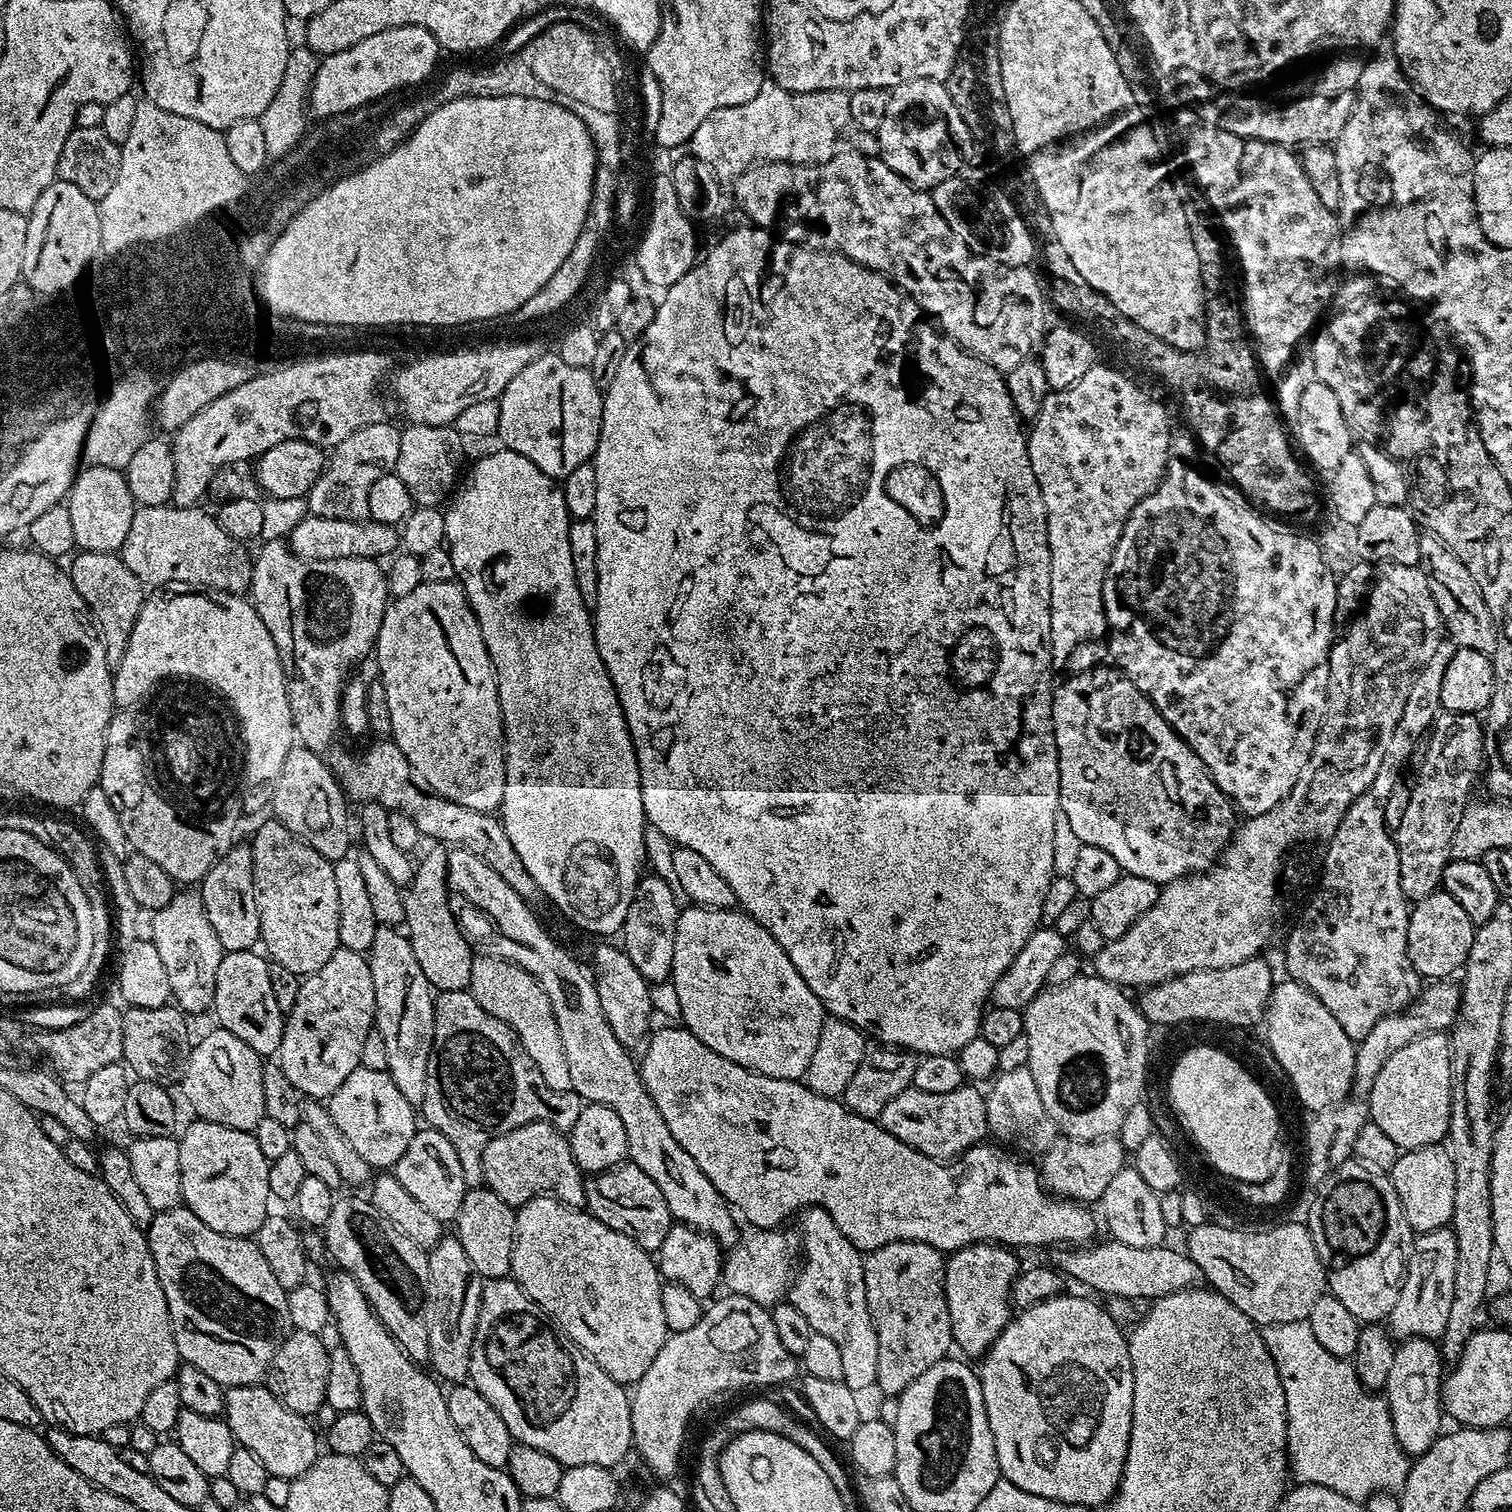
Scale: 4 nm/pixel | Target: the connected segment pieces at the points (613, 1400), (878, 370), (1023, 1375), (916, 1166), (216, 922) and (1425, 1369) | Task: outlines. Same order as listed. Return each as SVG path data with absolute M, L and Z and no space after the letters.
M511 1278L489 1280L482 1290L478 1326L470 1354L470 1383L506 1422L513 1441L550 1454L565 1468L602 1466L615 1469L633 1451L632 1401L625 1385L614 1382L581 1348L562 1339L544 1311Z
M747 226L747 227L748 227L748 228L736 228L736 229L734 229L734 230L733 230L733 232L728 232L728 233L726 233L726 234L725 234L725 236L724 236L724 237L722 237L722 238L721 238L721 240L720 240L720 241L718 241L718 242L717 242L717 244L716 244L716 245L714 245L714 246L713 246L713 248L712 248L712 249L710 249L710 250L709 250L709 252L708 252L708 253L706 253L706 254L705 254L705 256L704 256L704 253L703 253L703 256L702 256L702 259L701 259L701 260L700 260L700 261L699 261L699 262L698 262L698 263L697 263L697 264L696 264L696 265L694 265L694 266L693 266L693 268L691 268L691 270L689 270L689 271L688 271L688 272L687 272L687 273L686 273L686 275L684 275L684 276L683 276L683 277L682 277L682 278L678 278L678 282L674 282L674 286L670 286L670 287L669 287L669 288L667 288L667 290L666 290L666 291L665 291L665 292L664 292L664 293L663 293L663 295L661 295L661 296L664 296L664 297L662 297L662 298L661 298L661 300L658 300L658 303L657 303L657 304L656 304L656 305L655 305L655 307L656 307L656 313L655 313L655 314L654 314L654 318L653 318L653 321L652 321L652 323L651 323L651 324L650 324L650 326L647 326L647 327L646 327L646 330L644 330L644 331L643 331L643 332L642 332L642 334L641 334L641 336L640 336L640 337L638 337L638 339L637 339L637 340L634 340L634 341L632 341L632 343L629 343L629 345L628 345L628 349L627 349L627 350L626 350L626 354L625 354L625 355L624 355L624 357L623 357L623 358L622 358L622 362L621 362L621 363L620 363L620 364L619 364L619 365L618 365L618 375L617 375L617 376L616 376L616 377L615 377L615 378L614 378L614 382L610 382L610 386L609 386L609 387L608 387L608 388L607 388L607 389L606 389L606 391L605 391L605 392L604 392L604 393L603 393L603 397L604 397L604 409L603 409L603 410L602 410L602 426L601 426L601 427L600 427L600 437L599 437L599 438L598 438L598 446L597 446L597 447L596 447L596 454L595 454L595 457L594 457L594 463L595 463L595 465L596 465L596 473L597 473L597 474L598 474L598 502L597 502L597 503L596 503L596 509L595 509L595 510L594 510L594 514L593 514L593 515L592 515L592 521L593 521L593 522L594 522L594 526L595 526L595 527L596 527L596 529L597 529L597 530L598 530L598 594L597 594L597 595L596 595L596 603L595 603L595 605L594 605L594 627L595 627L595 629L596 629L596 641L597 641L597 642L598 642L598 654L599 654L599 655L600 655L600 657L601 657L601 658L602 658L602 662L603 662L603 663L604 663L604 665L605 665L605 666L606 666L606 670L607 670L607 671L608 671L608 673L609 673L609 674L610 674L610 682L614 682L614 690L615 690L615 691L616 691L616 693L617 693L617 694L618 694L618 702L619 702L619 703L620 703L620 705L621 705L621 706L622 706L622 710L623 710L623 711L624 711L624 717L625 717L625 718L626 718L626 722L627 722L627 723L628 723L628 729L629 729L629 730L630 730L630 738L631 738L631 739L632 739L632 745L633 745L633 746L634 746L634 750L635 750L635 751L636 751L636 761L637 761L637 762L638 762L638 766L639 766L639 767L640 767L640 789L641 789L641 790L642 790L642 806L643 806L643 807L644 807L644 814L645 814L645 817L646 817L646 820L647 820L647 823L648 823L648 824L649 824L649 825L651 825L651 827L652 827L652 824L653 824L653 826L654 826L654 827L656 827L656 828L657 828L657 830L658 830L658 831L660 831L660 832L661 832L661 834L662 834L662 835L664 835L664 836L665 836L665 838L666 838L666 839L668 839L668 840L673 840L673 841L672 841L672 842L671 842L671 843L672 843L672 844L673 844L673 845L676 845L676 846L679 846L679 847L681 847L681 848L689 848L689 849L690 849L690 850L694 850L694 854L702 854L702 858L706 858L706 862L710 862L710 866L714 866L714 870L718 870L718 874L722 874L722 878L723 878L723 879L724 879L724 881L725 881L725 882L726 882L726 886L730 886L730 890L734 890L734 898L735 898L735 899L736 899L736 902L737 902L737 905L739 905L739 907L740 907L740 908L741 908L741 909L743 909L743 911L745 911L745 912L747 912L747 913L748 913L748 915L749 915L749 916L752 916L752 917L754 917L754 919L756 919L756 921L758 921L758 922L759 922L759 924L760 924L760 925L762 925L762 926L763 926L763 927L764 927L764 929L766 929L766 931L768 931L768 933L769 933L769 934L770 934L770 935L771 935L771 936L772 936L772 937L774 937L774 939L776 939L776 940L777 940L777 941L778 941L778 943L779 943L779 944L780 944L780 945L781 945L781 946L782 946L782 950L786 950L786 958L790 958L790 962L794 962L794 970L798 970L798 974L802 974L802 982L806 982L806 986L810 986L810 990L814 990L814 994L815 994L815 995L816 995L816 996L817 996L817 998L818 998L818 999L820 999L820 1001L821 1001L821 1002L822 1002L822 1006L823 1006L823 1007L824 1007L824 1011L825 1011L825 1013L827 1013L827 1015L828 1015L828 1016L829 1016L829 1017L836 1017L836 1018L838 1018L838 1019L840 1019L840 1020L844 1020L844 1021L845 1021L845 1022L846 1022L846 1023L850 1023L850 1024L853 1024L853 1026L854 1026L854 1027L855 1027L855 1028L857 1028L857 1029L858 1029L858 1030L859 1030L859 1031L860 1031L860 1032L862 1032L862 1033L864 1033L864 1035L865 1035L865 1037L868 1037L868 1038L871 1038L871 1039L872 1039L872 1040L873 1040L873 1041L875 1041L875 1040L874 1040L874 1039L876 1039L876 1040L881 1040L881 1042L879 1042L879 1043L880 1043L880 1044L881 1044L881 1045L884 1045L884 1046L891 1046L891 1047L892 1047L892 1048L893 1048L893 1049L903 1049L903 1050L907 1050L907 1051L909 1051L909 1052L911 1052L911 1053L915 1053L915 1054L919 1054L919 1055L920 1055L920 1056L933 1056L933 1055L934 1055L934 1054L942 1054L942 1055L943 1055L943 1056L951 1056L951 1055L953 1055L953 1054L956 1054L956 1053L959 1053L959 1050L960 1050L960 1048L961 1048L961 1047L962 1047L962 1046L966 1046L966 1042L970 1042L970 1041L971 1041L971 1040L973 1040L973 1038L975 1038L975 1037L976 1037L976 1036L979 1036L979 1034L980 1034L980 1020L981 1020L981 1019L982 1019L982 1018L983 1018L983 1017L984 1017L984 1013L985 1013L985 1011L986 1011L986 1005L987 1005L987 1004L988 1004L988 1003L989 1003L989 1000L990 1000L990 997L991 997L991 995L992 995L992 987L993 987L993 986L995 986L995 985L996 985L996 983L997 983L997 982L998 982L998 980L999 980L999 979L1000 979L1000 978L1002 978L1002 974L1006 974L1006 970L1007 970L1007 969L1008 969L1008 967L1009 967L1009 966L1010 966L1010 962L1014 962L1014 958L1018 958L1018 950L1022 950L1022 946L1026 946L1026 942L1027 942L1027 941L1028 941L1028 939L1029 939L1029 938L1030 938L1030 934L1034 934L1034 933L1035 933L1035 932L1036 932L1036 929L1037 929L1037 928L1039 928L1039 927L1041 927L1041 923L1040 923L1040 915L1041 915L1041 914L1042 914L1042 902L1043 902L1043 900L1044 900L1044 899L1045 899L1045 898L1046 898L1046 890L1050 890L1050 882L1051 882L1051 881L1052 881L1052 877L1053 877L1053 875L1054 875L1054 818L1055 818L1055 817L1056 817L1056 813L1057 813L1057 812L1059 812L1059 811L1060 811L1060 771L1059 771L1059 770L1058 770L1058 750L1057 750L1057 749L1056 749L1056 739L1055 739L1055 738L1054 738L1054 734L1053 734L1053 733L1052 733L1052 694L1053 694L1053 691L1054 691L1054 679L1053 679L1053 680L1052 680L1052 676L1053 676L1053 677L1054 677L1054 669L1053 669L1053 666L1052 666L1052 647L1051 647L1051 646L1050 646L1050 542L1049 542L1049 541L1048 541L1048 519L1047 519L1047 518L1046 518L1046 506L1045 506L1045 505L1044 505L1044 503L1043 503L1043 502L1042 502L1042 490L1041 490L1041 489L1040 489L1040 487L1039 487L1039 486L1038 486L1038 478L1034 478L1034 470L1033 470L1033 469L1032 469L1032 467L1031 467L1031 466L1030 466L1030 454L1029 454L1029 453L1028 453L1028 442L1027 442L1027 439L1026 439L1026 432L1025 432L1025 429L1023 429L1023 430L1022 430L1022 429L1020 429L1020 427L1022 427L1022 421L1021 421L1021 419L1020 419L1020 417L1019 417L1019 416L1017 416L1017 415L1016 415L1016 411L1015 411L1015 410L1014 410L1014 402L1010 402L1010 394L1009 394L1009 393L1008 393L1008 391L1007 391L1007 390L1006 390L1006 382L1005 382L1005 381L1004 381L1004 377L1005 377L1005 373L1002 373L1002 372L999 372L999 371L998 371L998 370L997 370L997 368L995 368L995 367L994 367L994 366L990 366L990 365L989 365L989 364L988 364L988 363L986 363L986 361L984 361L984 360L983 360L983 359L982 359L982 358L978 358L978 357L977 357L977 356L971 356L971 354L970 354L970 353L969 353L969 352L968 352L968 351L966 351L966 350L965 350L965 348L959 348L959 347L958 347L958 346L957 346L957 344L955 344L955 343L954 343L954 341L953 341L953 340L950 340L950 339L948 339L948 337L947 337L947 336L945 336L945 335L943 335L943 334L941 334L941 333L940 333L940 332L939 332L939 331L937 331L937 329L936 329L936 328L935 328L935 327L933 327L933 325L932 325L932 324L931 324L931 323L929 323L929 321L928 321L928 320L927 320L927 319L925 319L925 317L924 317L924 316L923 316L923 315L922 315L922 313L921 313L921 310L920 310L920 308L919 308L919 307L918 307L918 306L917 306L917 305L916 305L916 303L914 303L914 302L913 302L913 300L912 300L912 299L911 299L911 298L910 298L910 297L909 297L909 296L908 296L908 294L907 294L907 293L906 293L906 292L904 292L904 291L902 291L902 289L900 289L900 288L898 288L898 287L896 287L896 285L895 285L895 284L893 284L893 283L892 283L892 281L891 281L891 280L889 280L889 279L888 279L888 277L886 277L886 276L883 276L883 275L882 275L882 274L881 274L881 273L880 273L880 272L875 272L875 271L874 271L874 270L870 270L870 269L869 269L869 268L867 268L867 267L866 267L866 266L862 266L862 265L861 265L861 264L859 264L859 263L858 263L858 262L854 262L854 261L853 261L853 260L851 260L851 259L850 259L850 258L846 258L846 257L845 257L845 256L843 256L843 255L842 255L842 254L838 254L838 253L837 253L837 252L826 252L826 251L823 251L823 250L821 250L821 249L819 249L819 248L814 248L814 247L811 247L811 246L805 246L805 245L804 245L804 244L803 244L803 243L800 243L800 242L793 242L793 241L790 241L790 240L781 240L781 239L779 239L779 238L777 238L777 237L776 237L776 236L775 236L775 235L773 235L773 233L772 233L772 232L771 232L771 231L768 231L768 230L765 230L765 229L763 229L763 228L758 228L758 227L755 227L755 226Z
M1061 1294L1054 1299L1043 1300L1033 1308L1025 1308L1015 1318L1008 1321L1004 1333L995 1341L983 1357L978 1375L982 1394L986 1402L986 1418L990 1418L990 1430L994 1434L994 1450L998 1454L998 1466L1003 1479L1014 1482L1018 1490L1026 1494L1038 1494L1040 1500L1062 1502L1066 1506L1077 1504L1080 1508L1098 1510L1107 1504L1120 1489L1120 1479L1124 1476L1124 1463L1128 1457L1130 1434L1132 1433L1132 1407L1134 1406L1134 1370L1128 1353L1126 1332L1116 1325L1116 1320L1100 1304L1087 1300L1084 1296Z
M683 1026L668 1027L672 1028L662 1029L657 1036L656 1033L649 1035L643 1045L644 1057L639 1057L638 1060L642 1082L646 1086L650 1098L654 1098L654 1106L658 1106L658 1110L662 1110L662 1118L666 1118L666 1126L670 1126L670 1134L674 1134L678 1146L682 1146L682 1150L686 1150L686 1154L690 1154L690 1158L694 1158L694 1162L698 1162L702 1174L706 1174L706 1178L710 1178L714 1190L718 1190L718 1194L722 1194L722 1198L728 1201L729 1205L741 1217L744 1215L753 1224L751 1226L753 1229L779 1229L783 1225L780 1223L787 1216L793 1215L792 1217L795 1217L801 1210L815 1206L825 1208L828 1211L830 1218L834 1218L838 1230L842 1230L842 1234L846 1234L846 1238L850 1238L852 1245L860 1249L861 1253L867 1254L887 1244L909 1240L934 1246L942 1254L951 1254L960 1248L970 1248L974 1244L985 1242L995 1242L1001 1246L1025 1244L1028 1248L1044 1248L1047 1244L1056 1244L1052 1246L1084 1246L1091 1241L1088 1239L1095 1234L1096 1224L1098 1228L1097 1217L1095 1220L1091 1210L1088 1209L1091 1207L1075 1200L1053 1196L1044 1187L1037 1165L1007 1147L981 1142L951 1162L935 1160L910 1146L906 1146L898 1138L894 1138L894 1134L887 1132L876 1120L867 1120L864 1116L854 1114L849 1108L845 1108L839 1099L814 1094L807 1084L799 1080L779 1080L769 1076L760 1076L749 1068L738 1066L738 1062L730 1062L726 1058L722 1058L722 1054L714 1054L714 1050L710 1050L710 1046L702 1043L688 1028Z
M233 843L231 850L199 881L198 891L206 906L210 926L214 926L214 934L218 934L218 942L225 952L246 952L261 943L252 849L247 843Z
M1412 1336L1395 1347L1384 1396L1391 1410L1395 1437L1409 1457L1415 1458L1425 1453L1441 1435L1444 1419L1442 1366L1444 1359L1435 1341Z

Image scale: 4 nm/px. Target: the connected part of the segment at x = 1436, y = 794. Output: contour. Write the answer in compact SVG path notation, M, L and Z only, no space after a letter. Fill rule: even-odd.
M1441 711L1440 715L1432 721L1432 727L1422 748L1423 752L1420 769L1416 772L1416 785L1411 785L1406 811L1402 813L1402 822L1394 829L1402 890L1412 902L1426 898L1441 887L1444 871L1448 861L1452 859L1454 830L1458 830L1458 822L1462 822L1462 814L1470 803L1468 795L1471 794L1476 779L1479 776L1481 779L1482 769L1485 767L1484 725L1481 717L1466 712Z

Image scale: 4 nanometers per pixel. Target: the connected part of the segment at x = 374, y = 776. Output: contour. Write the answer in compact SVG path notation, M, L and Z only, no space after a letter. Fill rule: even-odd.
M376 738L371 741L368 752L355 756L352 752L333 751L330 756L330 767L336 773L341 788L356 802L373 800L389 812L401 812L413 820L418 826L421 837L432 839L444 846L459 846L478 854L486 866L498 870L502 878L526 903L539 906L545 903L544 892L534 882L530 870L522 866L522 858L518 858L518 850L510 846L510 837L506 835L503 823L495 815L478 810L470 810L470 806L458 806L458 802L450 802L438 793L429 790L412 771L406 754L391 738Z

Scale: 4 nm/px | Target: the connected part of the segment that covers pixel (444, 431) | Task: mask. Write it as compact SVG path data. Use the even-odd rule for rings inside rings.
M409 423L407 427L408 429L405 427L400 434L398 462L394 469L396 476L406 482L406 490L410 490L413 501L419 507L435 508L443 505L453 495L461 479L460 467L464 464L465 437L461 436L455 427L446 424L426 426Z

